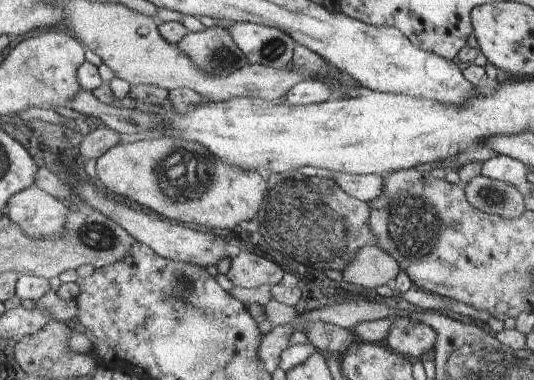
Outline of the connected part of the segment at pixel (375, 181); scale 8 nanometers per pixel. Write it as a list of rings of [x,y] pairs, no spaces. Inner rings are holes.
[[[335,172],[334,180],[340,187],[363,202],[371,203],[380,198],[385,189],[385,179],[381,174],[347,174],[346,172]]]

